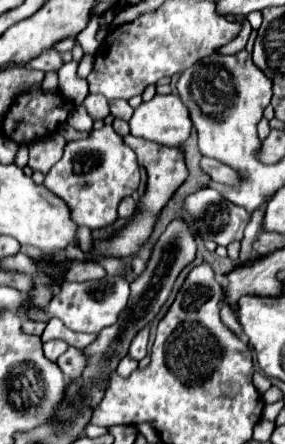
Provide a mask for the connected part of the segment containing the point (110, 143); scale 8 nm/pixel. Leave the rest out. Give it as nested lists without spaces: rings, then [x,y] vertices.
[[[104,124],[100,130],[92,130],[88,138],[64,146],[64,154],[46,174],[44,186],[70,206],[78,226],[90,230],[106,228],[116,222],[120,202],[138,190],[140,168],[136,154],[124,144],[122,136],[118,136],[110,124]]]

